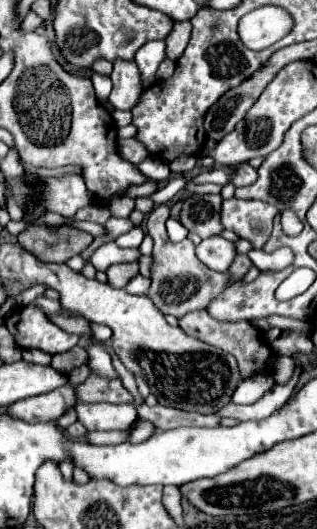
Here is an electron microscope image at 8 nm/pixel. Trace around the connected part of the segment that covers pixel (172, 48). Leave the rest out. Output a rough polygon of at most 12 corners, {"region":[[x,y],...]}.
{"region":[[175,22],[165,38],[167,58],[175,60],[189,44],[189,22]]}

